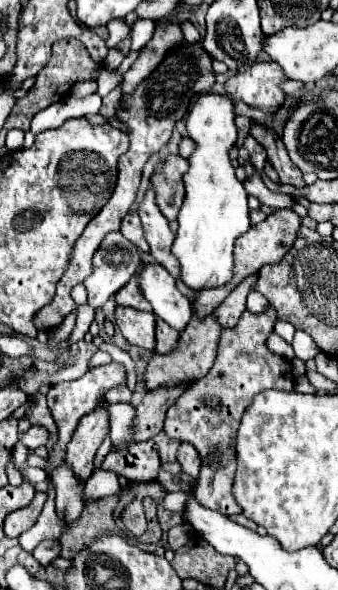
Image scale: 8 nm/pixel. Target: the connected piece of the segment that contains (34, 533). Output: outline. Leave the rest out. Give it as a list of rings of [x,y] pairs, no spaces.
[[[51,485],[51,489],[47,491],[49,499],[37,519],[37,523],[25,531],[21,537],[19,537],[19,545],[25,549],[25,551],[33,551],[43,539],[59,539],[61,533],[63,533],[63,519],[59,519],[59,515],[55,513],[55,505],[53,505],[53,499],[55,499],[55,489]]]

